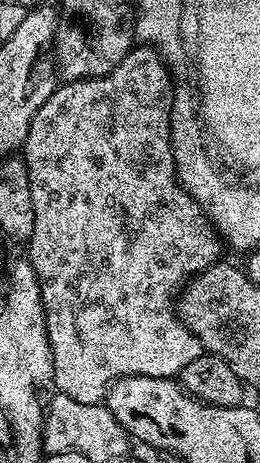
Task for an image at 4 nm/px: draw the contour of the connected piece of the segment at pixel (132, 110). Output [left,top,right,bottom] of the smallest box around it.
[23,46,223,403]

